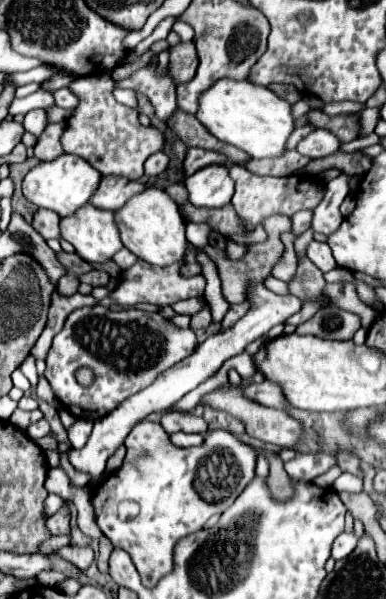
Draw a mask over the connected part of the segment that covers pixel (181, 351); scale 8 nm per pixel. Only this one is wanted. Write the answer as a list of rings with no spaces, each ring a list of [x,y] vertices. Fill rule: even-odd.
[[[86,306],[76,308],[66,318],[64,328],[54,336],[46,356],[44,376],[70,414],[84,420],[98,420],[112,412],[126,396],[150,386],[164,370],[190,356],[194,348],[194,332],[174,326],[160,314]],[[82,366],[94,372],[90,386],[80,386],[76,380],[76,370]]]

